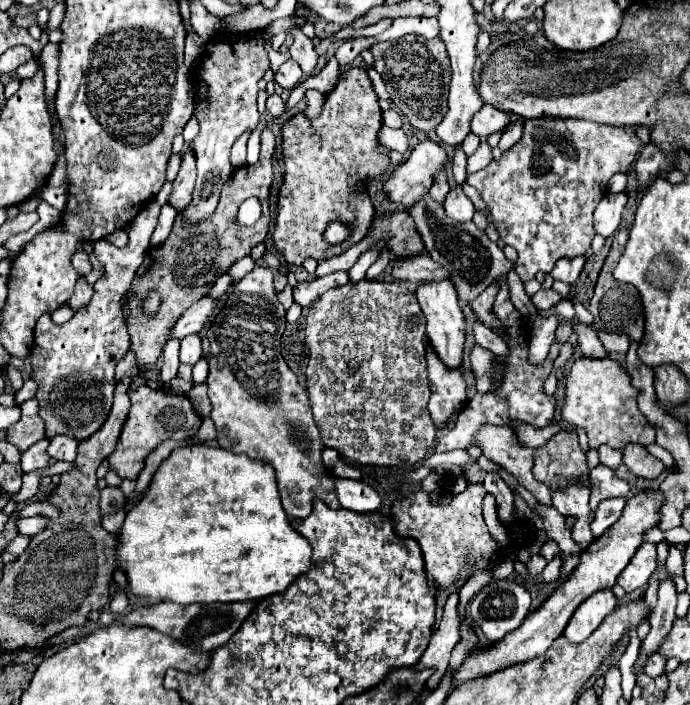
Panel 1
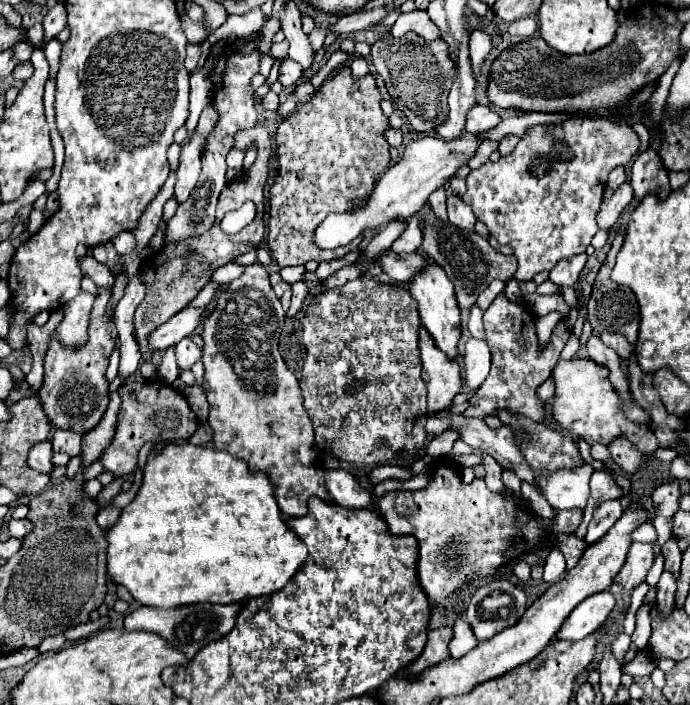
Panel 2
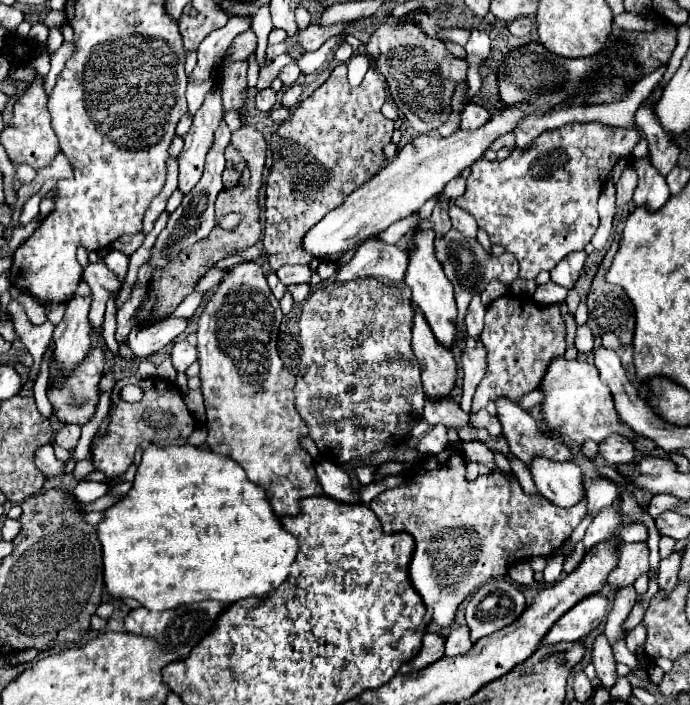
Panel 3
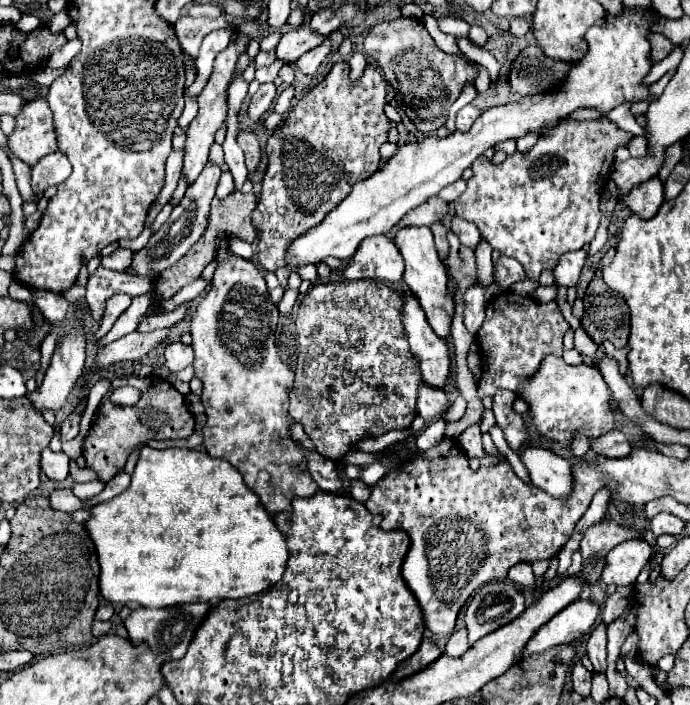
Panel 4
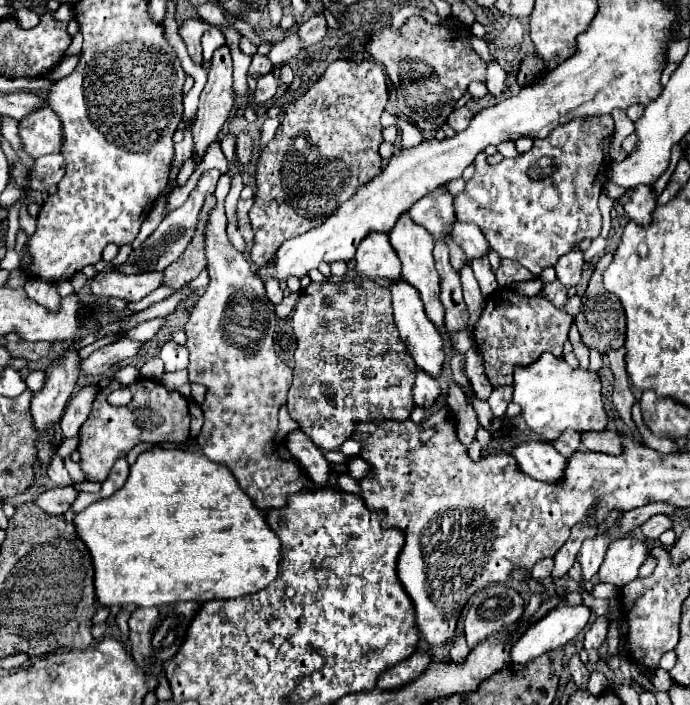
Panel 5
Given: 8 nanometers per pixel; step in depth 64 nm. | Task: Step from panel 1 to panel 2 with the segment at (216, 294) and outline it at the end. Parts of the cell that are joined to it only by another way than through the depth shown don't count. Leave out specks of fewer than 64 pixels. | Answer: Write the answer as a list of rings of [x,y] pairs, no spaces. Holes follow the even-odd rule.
[[[206,284],[200,292],[198,292],[198,296],[192,300],[192,304],[188,306],[188,308],[202,308],[202,306],[206,306],[212,298],[214,298],[214,292],[218,290],[218,284]]]

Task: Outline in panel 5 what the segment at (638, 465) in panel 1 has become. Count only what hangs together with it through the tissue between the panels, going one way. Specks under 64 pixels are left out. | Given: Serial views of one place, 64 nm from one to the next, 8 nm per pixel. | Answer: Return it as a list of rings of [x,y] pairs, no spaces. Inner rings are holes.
[[[614,430],[604,432],[582,432],[582,448],[590,452],[604,452],[604,454],[620,454],[622,444]]]

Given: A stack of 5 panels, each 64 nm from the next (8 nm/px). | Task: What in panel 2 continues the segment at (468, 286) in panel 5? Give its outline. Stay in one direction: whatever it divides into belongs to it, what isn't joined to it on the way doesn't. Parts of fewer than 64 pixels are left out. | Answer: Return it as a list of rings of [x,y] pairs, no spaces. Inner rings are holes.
[[[474,304],[472,306],[472,310],[470,310],[470,320],[468,320],[468,332],[470,332],[470,336],[474,336],[474,338],[482,338],[484,340],[484,328],[482,328],[482,310],[478,308],[478,304]]]

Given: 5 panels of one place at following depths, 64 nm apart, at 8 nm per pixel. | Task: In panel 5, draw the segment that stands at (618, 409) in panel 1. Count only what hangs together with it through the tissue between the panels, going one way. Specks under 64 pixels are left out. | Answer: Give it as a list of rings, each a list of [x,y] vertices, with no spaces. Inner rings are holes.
[[[546,352],[528,368],[514,370],[514,396],[512,402],[520,404],[522,418],[528,428],[544,440],[556,440],[566,428],[576,432],[604,430],[608,414],[602,402],[602,384],[596,374],[582,368],[570,368],[564,358]]]

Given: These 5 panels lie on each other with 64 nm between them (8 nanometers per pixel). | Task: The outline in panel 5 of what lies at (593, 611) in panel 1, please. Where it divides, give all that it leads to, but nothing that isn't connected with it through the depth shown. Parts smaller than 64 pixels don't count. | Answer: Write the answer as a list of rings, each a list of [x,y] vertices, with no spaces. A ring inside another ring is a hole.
[[[556,606],[548,616],[536,620],[510,648],[512,664],[528,664],[544,652],[562,648],[588,624],[590,610],[582,606]]]

